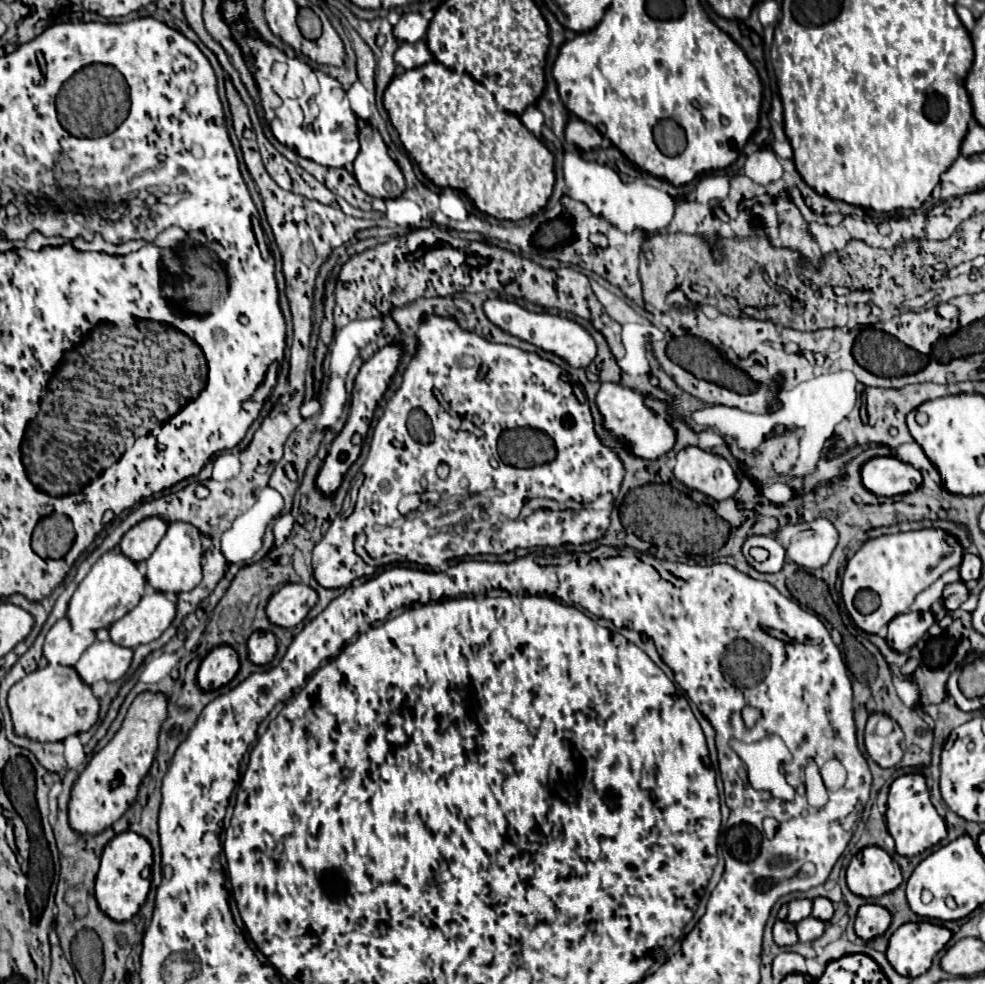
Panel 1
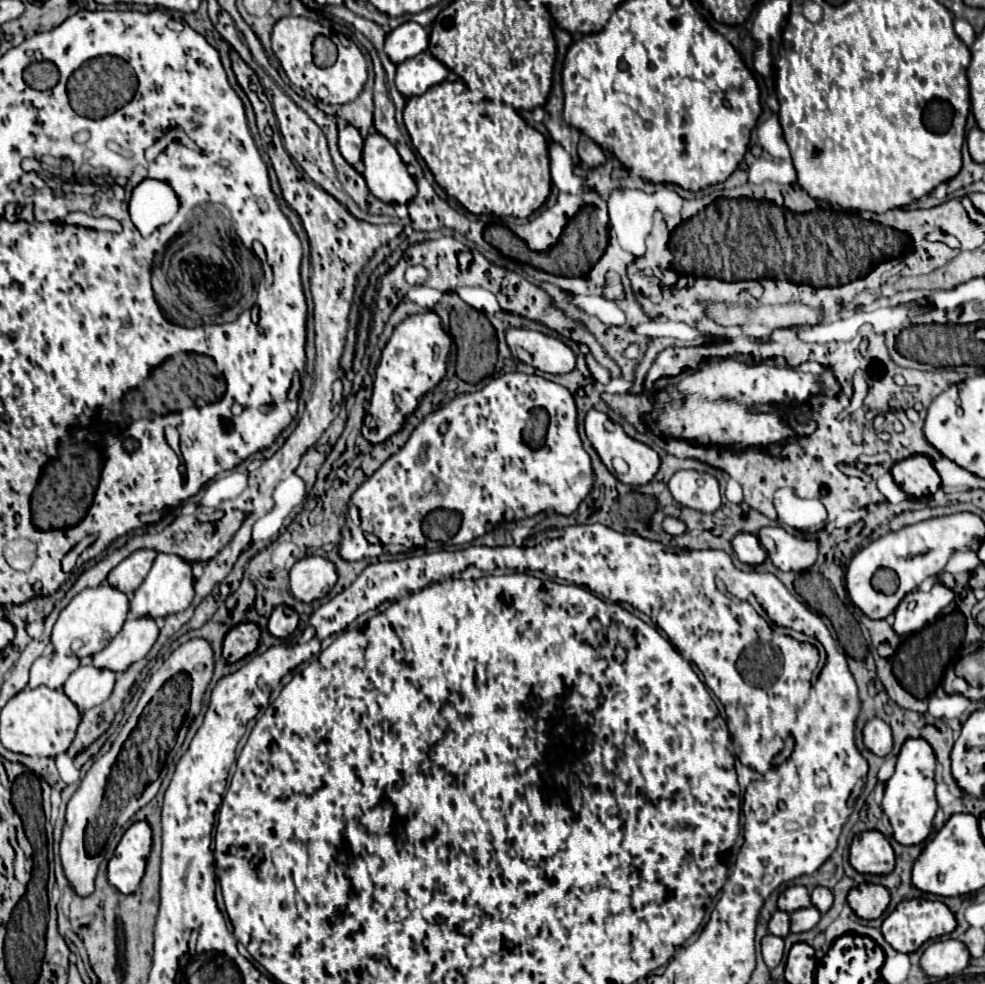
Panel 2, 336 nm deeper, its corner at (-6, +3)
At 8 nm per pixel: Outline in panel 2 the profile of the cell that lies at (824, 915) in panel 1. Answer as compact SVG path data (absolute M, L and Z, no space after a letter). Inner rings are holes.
M815 887L815 889L811 891L811 903L813 903L813 907L817 907L821 913L825 913L825 911L829 911L831 905L833 905L833 895L831 895L831 891L829 891L827 887Z

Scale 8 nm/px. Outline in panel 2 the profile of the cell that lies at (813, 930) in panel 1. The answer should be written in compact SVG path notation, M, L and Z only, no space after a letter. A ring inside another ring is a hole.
M807 907L807 909L793 911L789 917L791 917L791 931L793 933L801 933L801 931L813 929L819 923L821 913L815 907Z

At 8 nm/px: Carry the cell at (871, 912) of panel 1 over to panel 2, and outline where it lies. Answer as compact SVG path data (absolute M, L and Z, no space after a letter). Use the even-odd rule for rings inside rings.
M861 883L853 887L847 895L849 907L861 917L861 919L877 919L883 915L883 911L889 905L889 891L883 885L873 883Z

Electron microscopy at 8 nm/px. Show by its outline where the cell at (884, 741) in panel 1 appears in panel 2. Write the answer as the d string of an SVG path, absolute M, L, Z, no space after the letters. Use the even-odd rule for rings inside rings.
M881 719L867 721L867 725L863 727L863 743L871 753L875 753L879 757L889 755L893 749L891 727L885 725L885 721L881 721Z

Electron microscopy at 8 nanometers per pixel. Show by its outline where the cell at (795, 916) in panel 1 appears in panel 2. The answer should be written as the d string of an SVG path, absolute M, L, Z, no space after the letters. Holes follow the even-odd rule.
M793 885L793 887L787 887L781 895L779 895L779 905L783 911L787 913L793 913L797 909L803 909L803 907L811 907L811 897L809 897L809 891L801 885Z

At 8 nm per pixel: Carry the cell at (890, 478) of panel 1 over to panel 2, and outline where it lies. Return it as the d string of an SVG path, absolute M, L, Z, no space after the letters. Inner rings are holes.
M913 455L897 461L891 467L891 475L895 483L913 497L929 497L941 485L941 477L927 455Z

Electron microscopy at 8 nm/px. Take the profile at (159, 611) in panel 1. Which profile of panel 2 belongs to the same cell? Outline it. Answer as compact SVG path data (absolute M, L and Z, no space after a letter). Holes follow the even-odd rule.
M129 617L117 637L103 651L93 655L93 665L97 669L123 673L151 651L153 643L157 641L157 635L159 627L151 617Z

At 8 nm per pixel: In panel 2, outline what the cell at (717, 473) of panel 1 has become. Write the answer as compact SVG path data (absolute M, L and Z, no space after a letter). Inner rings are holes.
M677 471L669 479L669 491L677 503L701 513L713 513L721 507L719 483L709 473Z

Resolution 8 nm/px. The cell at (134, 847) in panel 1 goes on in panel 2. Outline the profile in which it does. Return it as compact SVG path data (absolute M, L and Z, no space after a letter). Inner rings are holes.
M147 821L133 823L121 837L115 855L109 861L109 883L121 893L133 893L145 873L147 855L151 849L151 827Z

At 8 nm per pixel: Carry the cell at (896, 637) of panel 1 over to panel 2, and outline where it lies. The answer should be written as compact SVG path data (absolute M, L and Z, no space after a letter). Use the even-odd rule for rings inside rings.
M935 585L931 591L911 591L907 593L895 609L893 629L899 635L909 635L921 631L925 625L935 621L939 611L953 601L955 593L945 585Z

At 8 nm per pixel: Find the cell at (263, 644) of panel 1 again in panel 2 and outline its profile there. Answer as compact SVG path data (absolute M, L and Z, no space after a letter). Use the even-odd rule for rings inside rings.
M279 605L277 609L273 609L267 627L271 635L283 639L283 637L289 637L297 629L297 623L299 623L299 615L291 607Z

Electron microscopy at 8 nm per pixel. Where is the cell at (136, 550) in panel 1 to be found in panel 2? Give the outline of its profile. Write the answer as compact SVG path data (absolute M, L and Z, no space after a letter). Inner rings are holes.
M139 549L121 561L107 577L107 583L123 593L133 593L147 577L157 553L151 549Z

